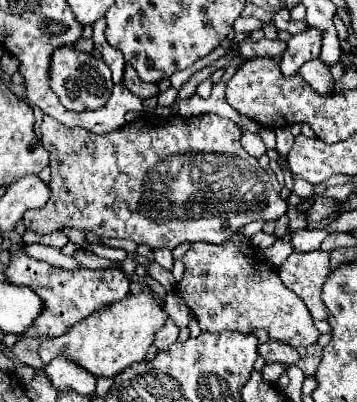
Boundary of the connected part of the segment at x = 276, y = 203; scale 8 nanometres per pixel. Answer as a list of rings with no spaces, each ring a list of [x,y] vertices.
[[[207,113],[207,115],[197,115],[197,117],[181,117],[181,115],[169,115],[169,117],[157,117],[157,115],[145,115],[145,117],[137,117],[133,123],[123,125],[121,129],[113,131],[113,133],[105,133],[105,135],[95,135],[89,133],[83,127],[65,127],[57,121],[53,121],[51,117],[43,117],[41,123],[41,141],[43,147],[49,151],[49,159],[51,159],[51,199],[47,201],[47,205],[39,207],[39,209],[31,209],[23,215],[25,221],[25,229],[37,231],[37,233],[51,233],[57,231],[61,227],[73,227],[73,229],[81,229],[81,231],[91,231],[97,237],[115,237],[115,239],[131,239],[137,245],[147,245],[151,249],[161,249],[161,247],[169,247],[175,249],[179,243],[183,241],[207,241],[207,243],[223,243],[227,239],[231,239],[241,227],[253,223],[253,221],[271,221],[271,219],[279,219],[281,215],[285,215],[287,211],[287,203],[275,193],[269,173],[257,163],[255,157],[251,157],[243,147],[241,147],[241,131],[239,127],[229,121],[223,119],[215,113]]]

